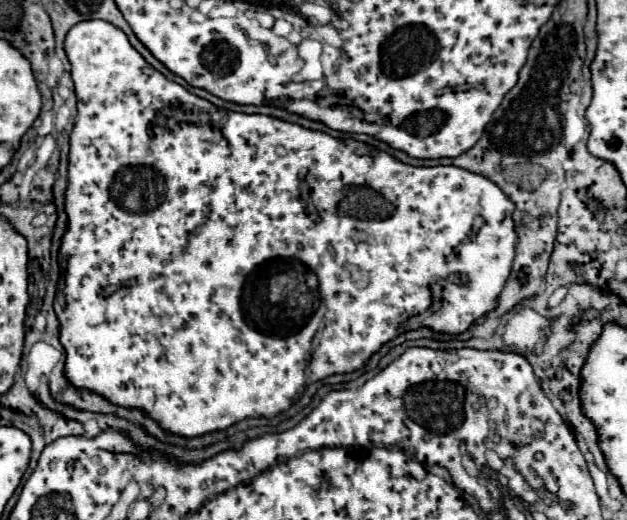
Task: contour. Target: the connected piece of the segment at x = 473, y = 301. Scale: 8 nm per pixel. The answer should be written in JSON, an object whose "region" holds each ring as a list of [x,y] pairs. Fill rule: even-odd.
{"region":[[[85,20],[75,24],[75,28],[71,28],[65,36],[65,54],[71,62],[71,78],[75,82],[77,118],[69,136],[69,172],[65,190],[67,230],[59,246],[59,254],[67,262],[63,290],[65,310],[57,314],[57,318],[59,342],[67,352],[65,378],[71,386],[99,394],[111,404],[137,408],[169,434],[197,438],[209,432],[227,430],[245,418],[275,418],[293,406],[309,384],[333,374],[361,370],[383,344],[403,332],[425,326],[443,334],[463,334],[477,318],[489,314],[497,306],[497,298],[511,274],[519,236],[513,222],[515,204],[489,178],[457,166],[409,166],[387,152],[357,140],[339,140],[321,130],[309,130],[265,114],[225,112],[225,116],[217,122],[215,106],[211,102],[189,94],[183,86],[167,80],[161,72],[155,72],[155,68],[149,66],[129,44],[127,36],[105,20]],[[177,102],[181,104],[181,110],[191,112],[183,122],[175,122],[169,116],[171,104]],[[271,258],[297,258],[317,276],[321,304],[309,322],[291,322],[291,312],[287,312],[279,300],[275,300],[275,322],[271,322],[271,300],[243,300],[245,296],[241,296],[241,288],[247,276],[253,268]],[[345,264],[365,270],[369,274],[369,286],[359,288]],[[433,282],[441,282],[439,302],[435,302],[433,296]],[[109,286],[115,286],[111,294],[105,292]]]}

